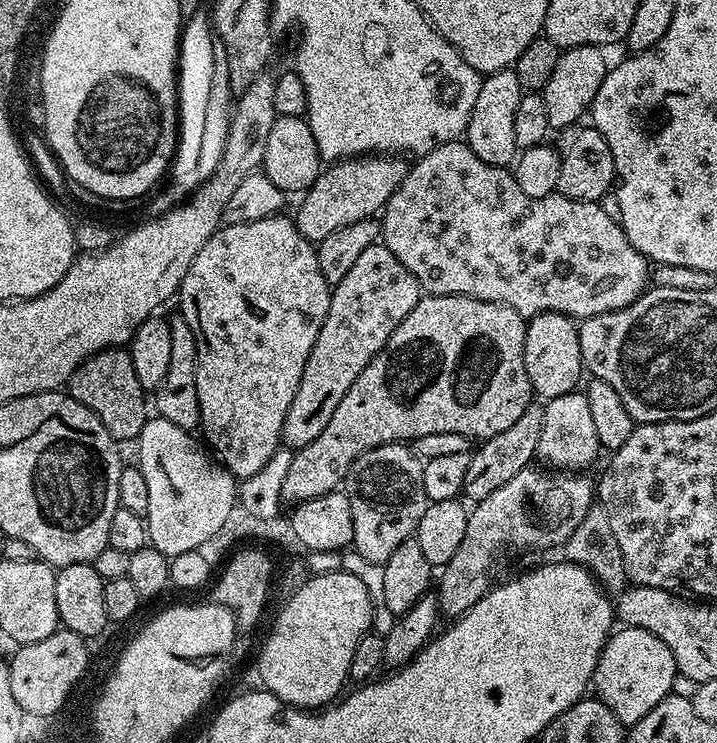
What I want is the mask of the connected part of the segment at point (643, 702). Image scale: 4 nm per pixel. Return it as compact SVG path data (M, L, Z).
M620 626L604 643L592 684L594 692L596 688L595 695L619 718L620 723L631 726L646 718L662 698L669 696L677 675L674 654L670 654L662 638L654 638L650 630Z

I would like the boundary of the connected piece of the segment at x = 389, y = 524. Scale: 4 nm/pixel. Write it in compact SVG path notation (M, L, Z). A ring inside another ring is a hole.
M404 442L386 443L377 448L366 450L348 467L348 471L343 473L342 491L348 498L350 518L354 518L354 538L351 547L356 548L357 554L366 563L383 566L390 558L390 554L394 554L394 550L398 550L398 546L402 546L402 542L415 533L418 522L422 518L422 514L426 514L430 503L426 490L422 486L423 473L422 461L412 453L411 447Z

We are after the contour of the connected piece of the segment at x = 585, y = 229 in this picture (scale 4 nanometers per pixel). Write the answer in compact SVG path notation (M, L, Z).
M463 139L446 142L434 150L423 153L417 160L420 161L409 167L398 190L394 190L394 194L382 209L382 242L390 250L390 254L394 254L394 258L398 258L398 262L402 262L402 266L406 266L410 274L414 274L425 293L434 296L469 296L494 302L514 309L519 316L525 318L540 316L543 312L557 312L563 316L571 316L573 321L579 322L630 306L638 297L644 295L649 287L650 262L638 250L634 250L634 246L630 246L630 238L626 238L617 217L613 213L611 216L603 208L603 203L578 202L574 198L566 198L559 194L532 200L522 190L522 186L518 186L515 175L508 168L495 168L482 162L482 158L478 158L478 154L474 154L474 150L470 150Z

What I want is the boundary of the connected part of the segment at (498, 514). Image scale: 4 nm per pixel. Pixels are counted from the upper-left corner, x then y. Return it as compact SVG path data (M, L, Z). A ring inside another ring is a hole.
M536 466L523 468L506 486L498 486L494 494L486 494L486 498L475 501L471 505L468 521L466 522L466 535L454 553L454 558L446 562L438 576L438 595L440 597L440 611L445 617L455 618L461 616L474 602L483 598L493 583L492 571L496 568L496 560L503 558L508 548L517 548L524 552L527 548L556 548L559 549L570 534L574 533L586 512L598 496L598 484L580 470L543 470L539 472Z

